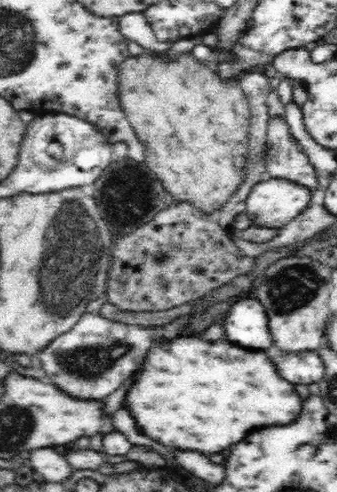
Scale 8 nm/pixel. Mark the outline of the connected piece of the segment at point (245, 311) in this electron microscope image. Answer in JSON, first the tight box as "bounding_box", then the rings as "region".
{"bounding_box":[223,300,273,350],"region":[[[256,300],[237,301],[223,318],[225,338],[243,348],[267,350],[273,344],[265,314],[263,306]]]}

